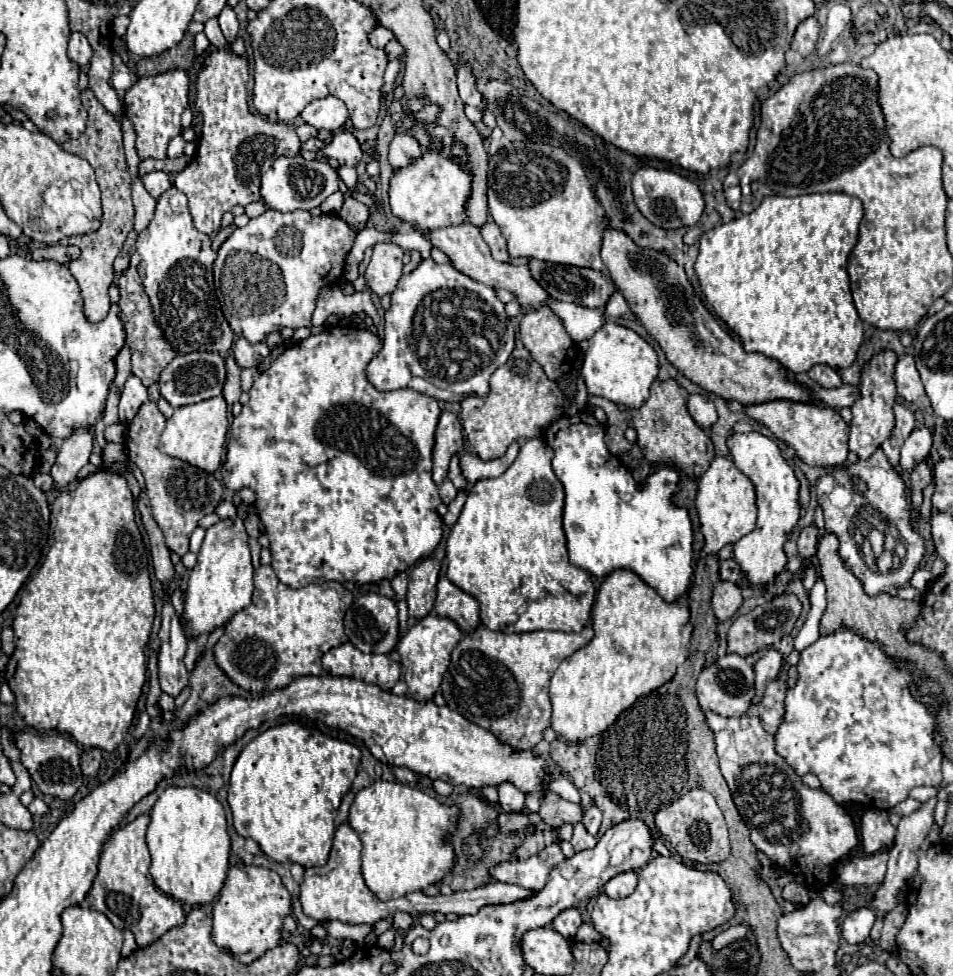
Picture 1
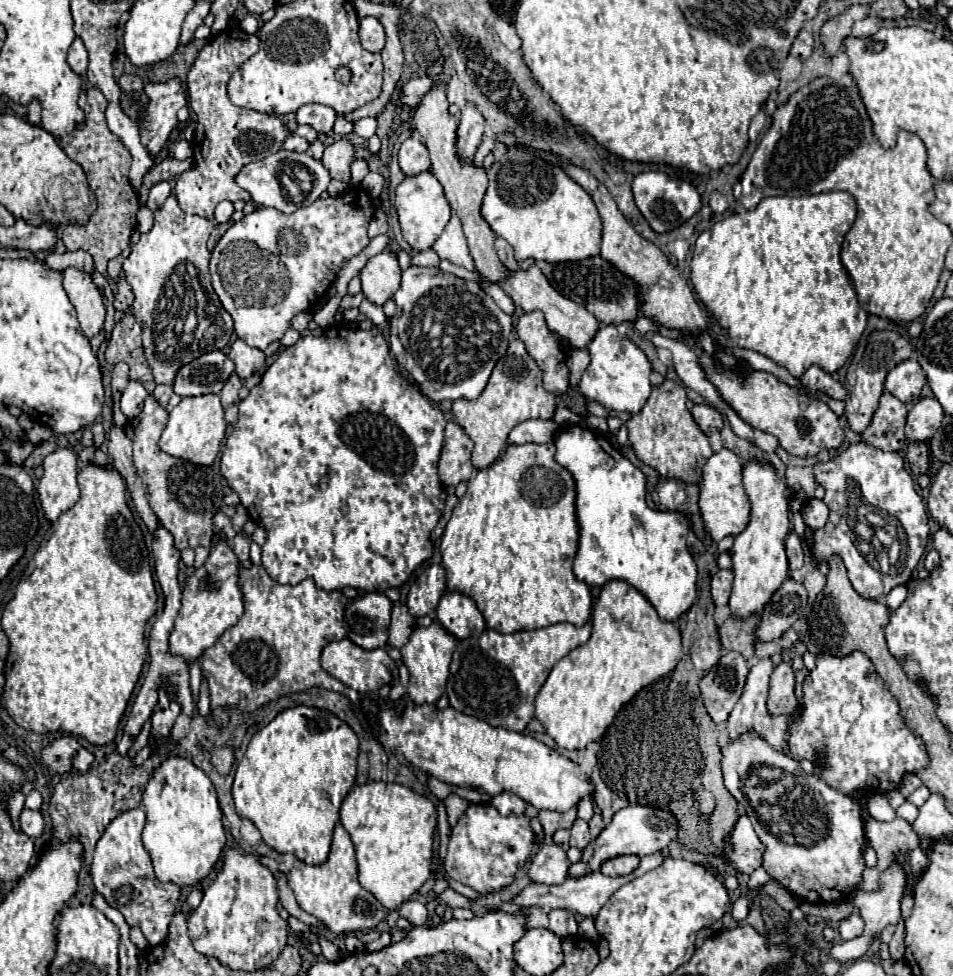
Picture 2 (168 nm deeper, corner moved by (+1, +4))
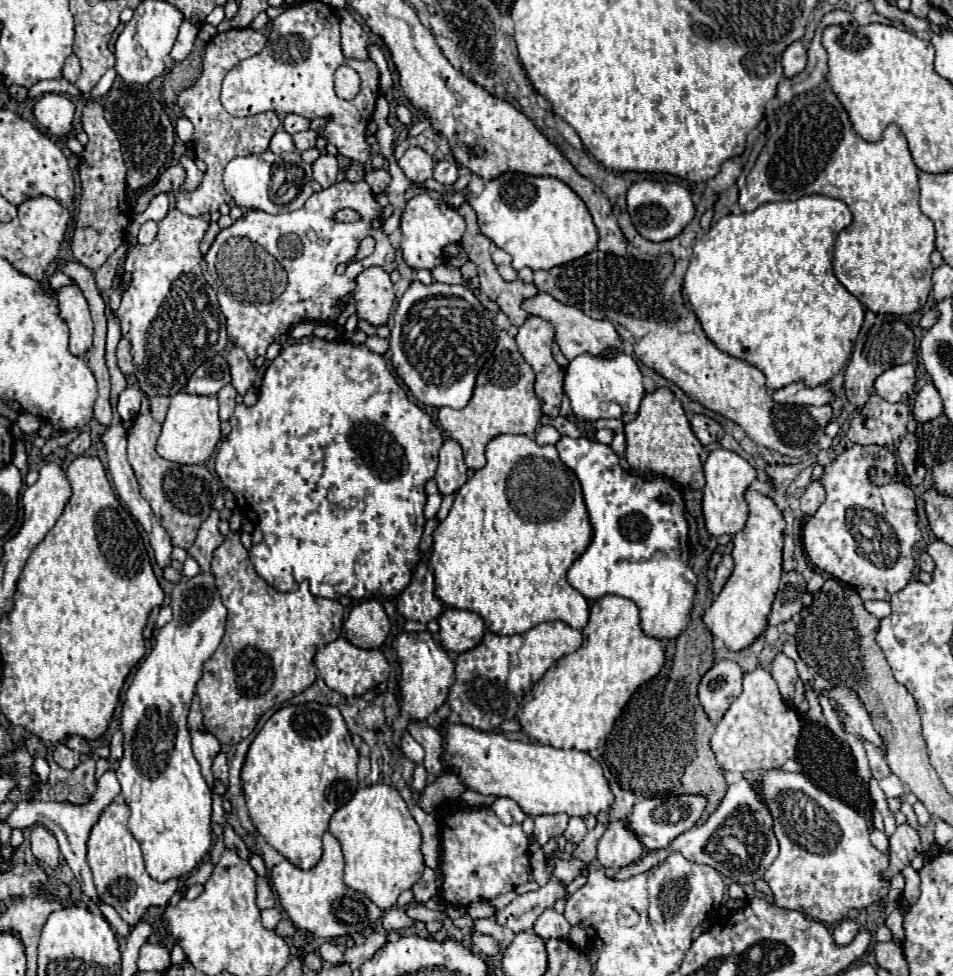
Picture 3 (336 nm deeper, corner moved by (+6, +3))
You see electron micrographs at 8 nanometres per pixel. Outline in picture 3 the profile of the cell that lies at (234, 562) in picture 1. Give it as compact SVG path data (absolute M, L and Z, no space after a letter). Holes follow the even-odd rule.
M198 574L194 578L184 578L172 592L172 612L174 618L160 628L152 652L146 656L144 664L134 674L134 680L126 692L126 702L122 708L120 728L124 730L124 756L116 776L122 784L122 794L132 814L128 828L140 842L146 872L156 882L166 882L170 878L182 878L190 874L208 856L212 848L212 792L200 774L200 766L190 748L190 734L186 726L188 708L196 690L196 682L202 676L202 664L214 654L222 636L228 610L220 600L214 576Z

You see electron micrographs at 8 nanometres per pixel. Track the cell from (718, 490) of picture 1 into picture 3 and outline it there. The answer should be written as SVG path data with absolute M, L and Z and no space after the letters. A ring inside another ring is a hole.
M718 448L708 454L704 462L704 476L706 476L706 486L704 486L704 498L702 498L702 512L704 512L706 528L712 536L722 536L722 534L734 536L746 524L748 504L744 500L744 490L756 478L756 470L736 452Z

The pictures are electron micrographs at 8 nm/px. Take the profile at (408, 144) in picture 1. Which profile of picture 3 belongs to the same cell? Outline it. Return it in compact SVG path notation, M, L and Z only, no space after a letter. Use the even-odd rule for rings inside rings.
M418 146L408 148L404 152L404 156L398 160L398 166L414 182L422 182L422 180L432 178L432 170L434 170L434 162L432 162L430 154L426 154Z

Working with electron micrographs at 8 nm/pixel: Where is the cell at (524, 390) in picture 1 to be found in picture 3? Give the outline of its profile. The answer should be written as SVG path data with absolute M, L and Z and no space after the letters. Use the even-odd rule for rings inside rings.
M500 332L492 358L478 374L474 396L468 406L462 410L440 408L438 422L446 434L462 446L464 460L470 470L480 470L486 464L484 452L492 438L500 434L534 434L542 418L542 402L534 392L534 378L534 370L518 352L514 338L510 338L506 332Z

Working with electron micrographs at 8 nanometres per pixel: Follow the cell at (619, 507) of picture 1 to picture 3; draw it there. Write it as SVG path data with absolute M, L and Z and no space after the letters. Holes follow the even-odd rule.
M562 436L556 442L560 460L578 476L584 504L592 524L592 540L584 554L570 566L568 582L588 600L598 600L606 594L616 594L630 598L640 608L642 630L648 636L670 640L676 638L688 622L696 592L696 574L688 566L688 522L684 518L684 502L678 492L670 494L670 484L662 478L644 478L632 470L620 466L622 456L618 456L610 446L588 440L588 438L568 438ZM660 494L670 494L672 502L658 502Z

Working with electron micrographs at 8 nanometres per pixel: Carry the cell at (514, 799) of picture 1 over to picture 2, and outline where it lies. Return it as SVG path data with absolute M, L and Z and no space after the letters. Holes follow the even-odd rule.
M499 793L491 799L491 805L501 813L501 815L523 815L527 803L511 793Z

